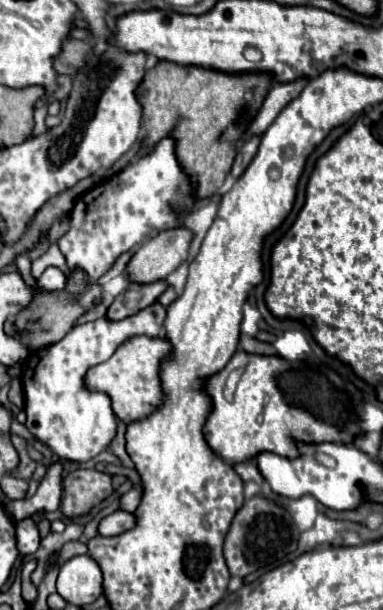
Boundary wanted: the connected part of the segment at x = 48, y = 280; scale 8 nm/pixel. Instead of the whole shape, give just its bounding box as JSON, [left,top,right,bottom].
[38,266,66,292]

